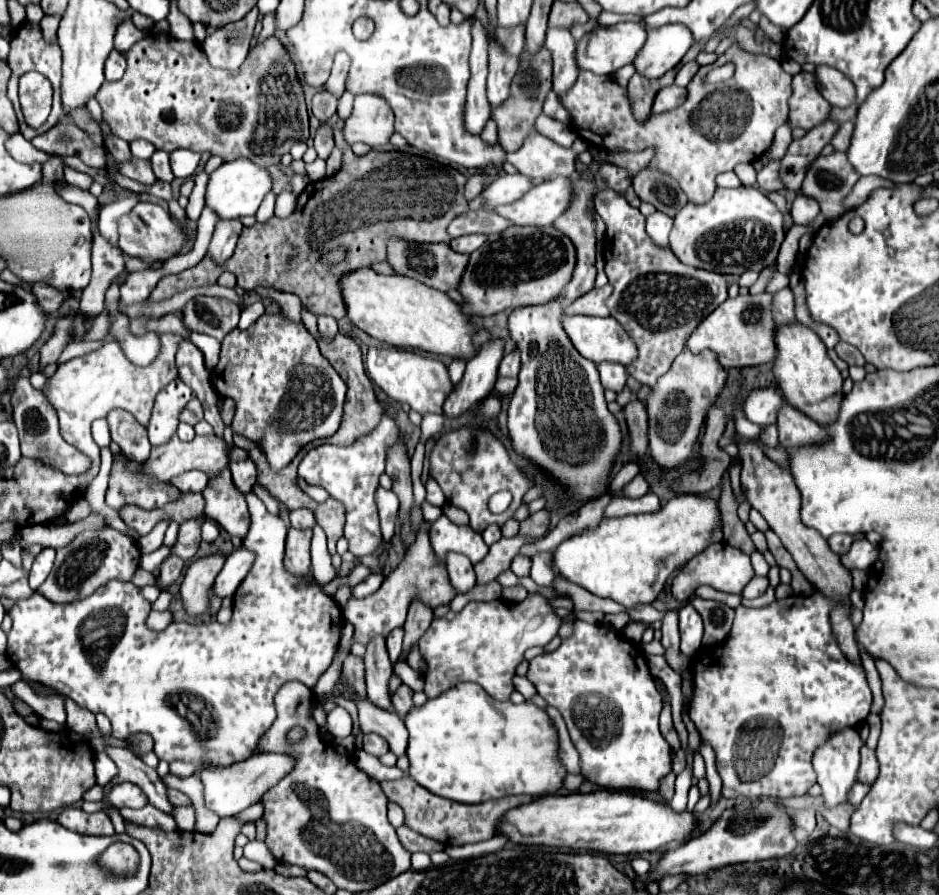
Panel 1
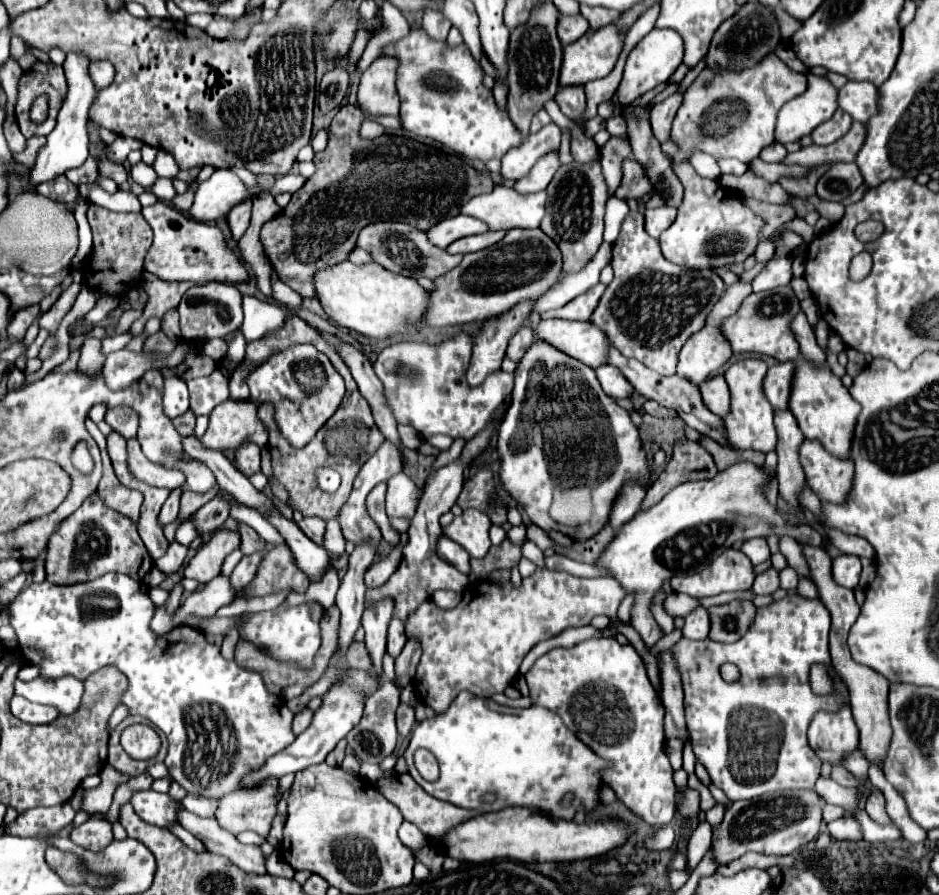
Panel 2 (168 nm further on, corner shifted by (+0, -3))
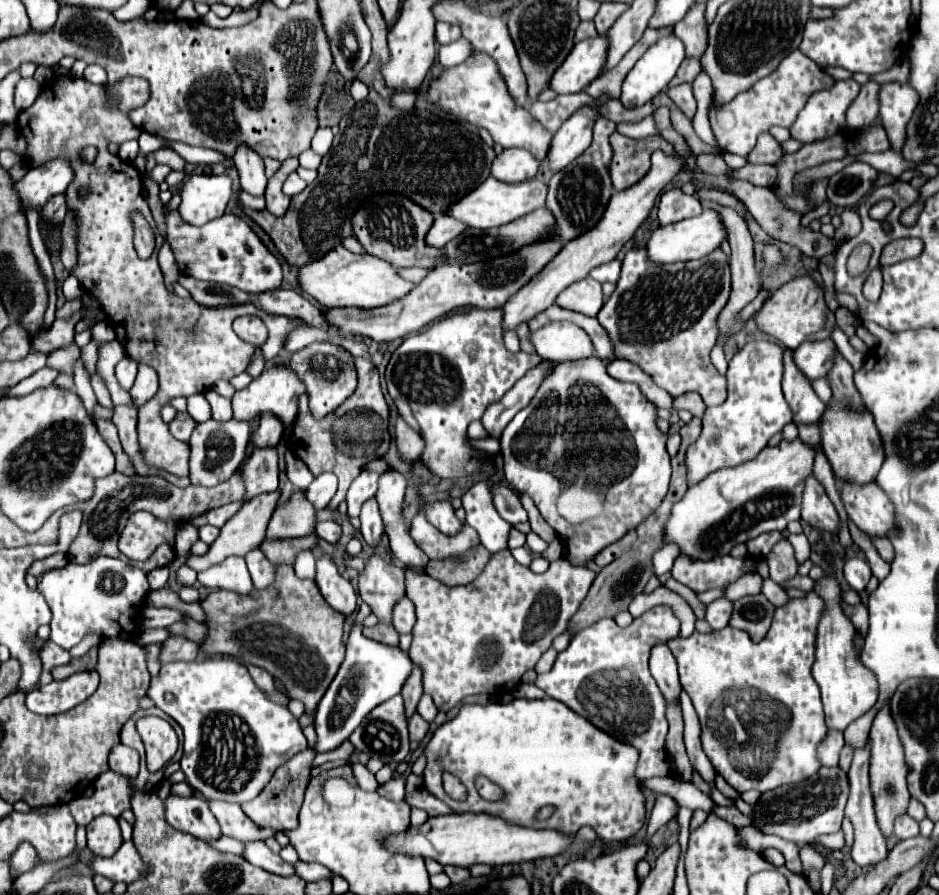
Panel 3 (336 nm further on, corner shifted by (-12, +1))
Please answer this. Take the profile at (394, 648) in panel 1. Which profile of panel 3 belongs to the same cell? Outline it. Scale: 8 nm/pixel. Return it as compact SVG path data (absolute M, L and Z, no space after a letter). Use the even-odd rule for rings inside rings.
M407 596L399 598L393 606L393 626L399 634L409 634L415 624L415 610Z

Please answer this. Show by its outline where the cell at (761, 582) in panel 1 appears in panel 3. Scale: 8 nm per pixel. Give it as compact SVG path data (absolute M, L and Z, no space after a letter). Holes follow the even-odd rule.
M787 538L779 540L771 548L771 554L767 556L767 564L769 564L771 580L775 580L777 584L781 584L797 574L797 560L793 554L793 546L789 544Z

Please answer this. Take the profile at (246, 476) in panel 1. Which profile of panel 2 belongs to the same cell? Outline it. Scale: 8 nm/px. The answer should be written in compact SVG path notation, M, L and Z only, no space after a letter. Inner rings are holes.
M243 446L243 450L239 450L239 454L235 454L233 466L243 476L253 476L253 474L261 472L261 466L259 466L259 448L257 446Z

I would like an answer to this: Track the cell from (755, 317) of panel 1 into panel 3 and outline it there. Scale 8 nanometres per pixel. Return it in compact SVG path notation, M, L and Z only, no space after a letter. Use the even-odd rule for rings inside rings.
M795 278L793 282L783 284L775 294L761 306L761 310L755 312L757 326L775 336L785 348L795 350L805 340L823 340L829 338L835 328L835 314L827 308L823 298L823 288L811 278Z

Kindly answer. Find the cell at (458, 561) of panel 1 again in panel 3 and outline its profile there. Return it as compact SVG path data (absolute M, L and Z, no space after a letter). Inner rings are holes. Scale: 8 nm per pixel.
M435 500L435 502L425 502L423 504L423 514L427 516L427 522L439 528L445 534L457 534L461 530L461 522L455 516L455 510L451 502L447 500Z

